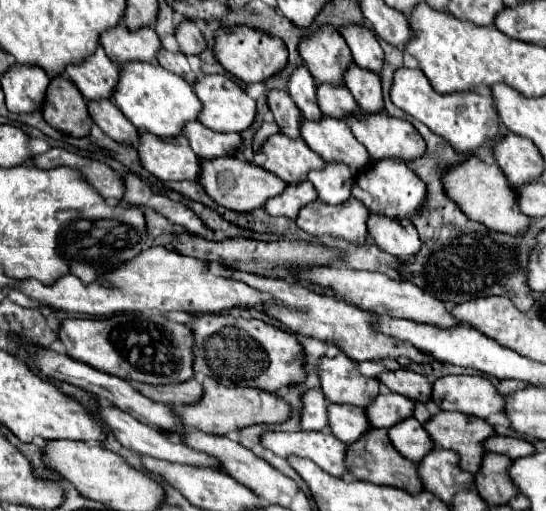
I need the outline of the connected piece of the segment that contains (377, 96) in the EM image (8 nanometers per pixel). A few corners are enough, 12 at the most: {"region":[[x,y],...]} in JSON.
{"region":[[347,67],[343,83],[363,111],[383,111],[379,75]]}

